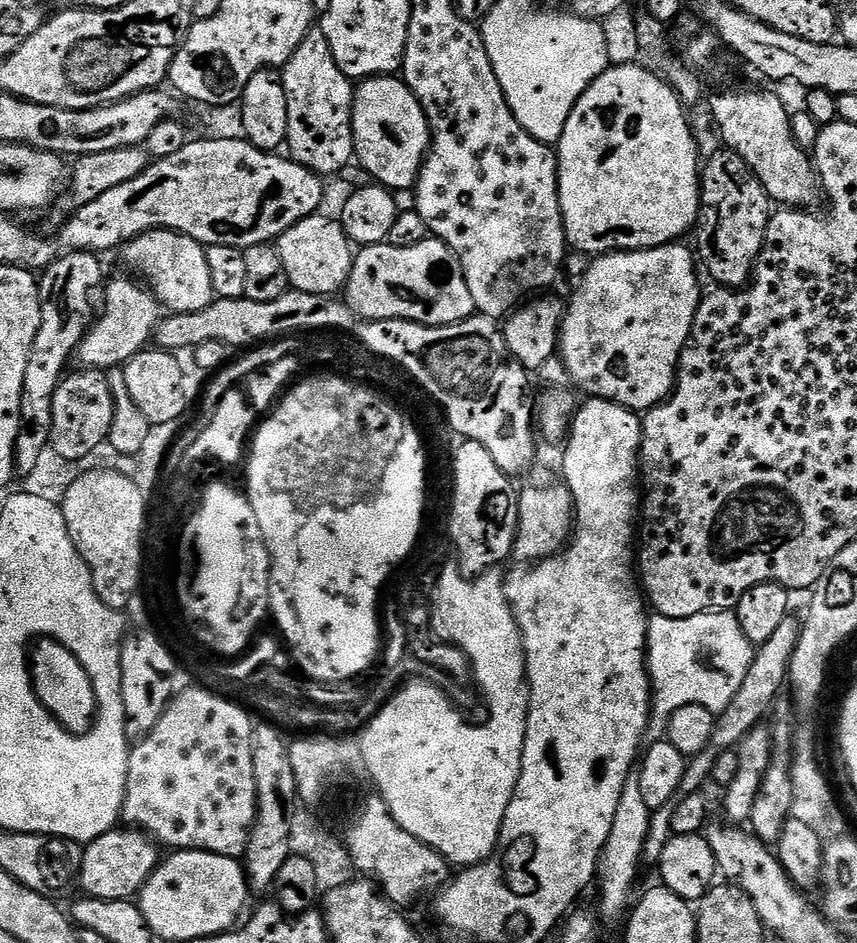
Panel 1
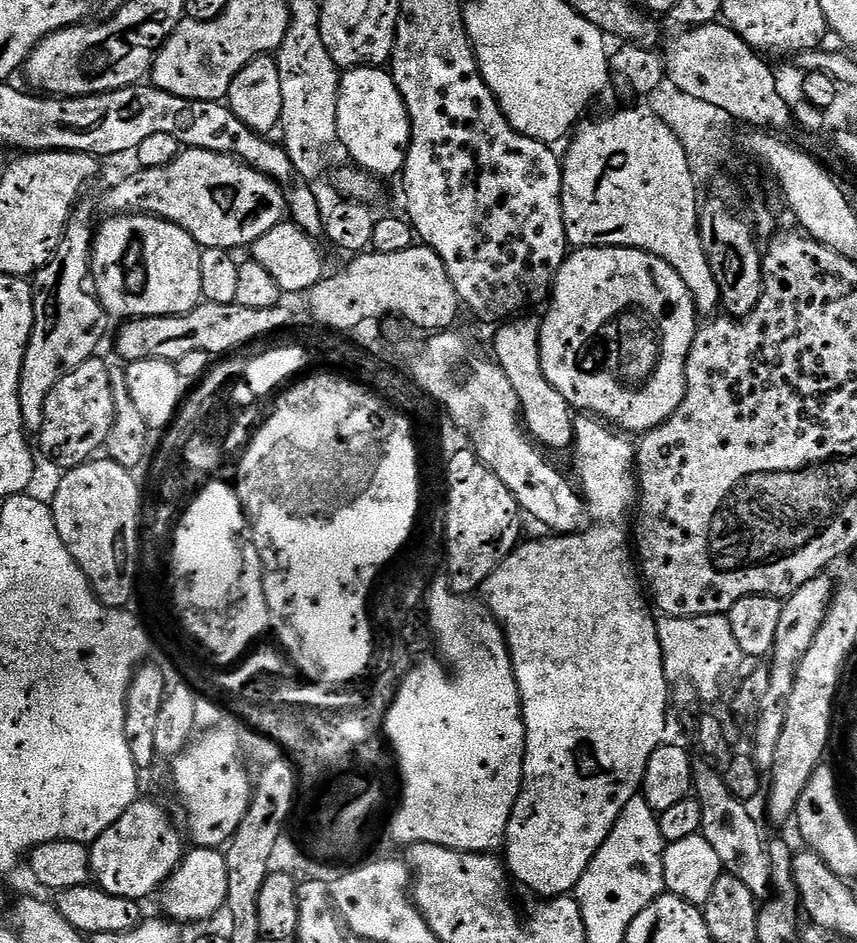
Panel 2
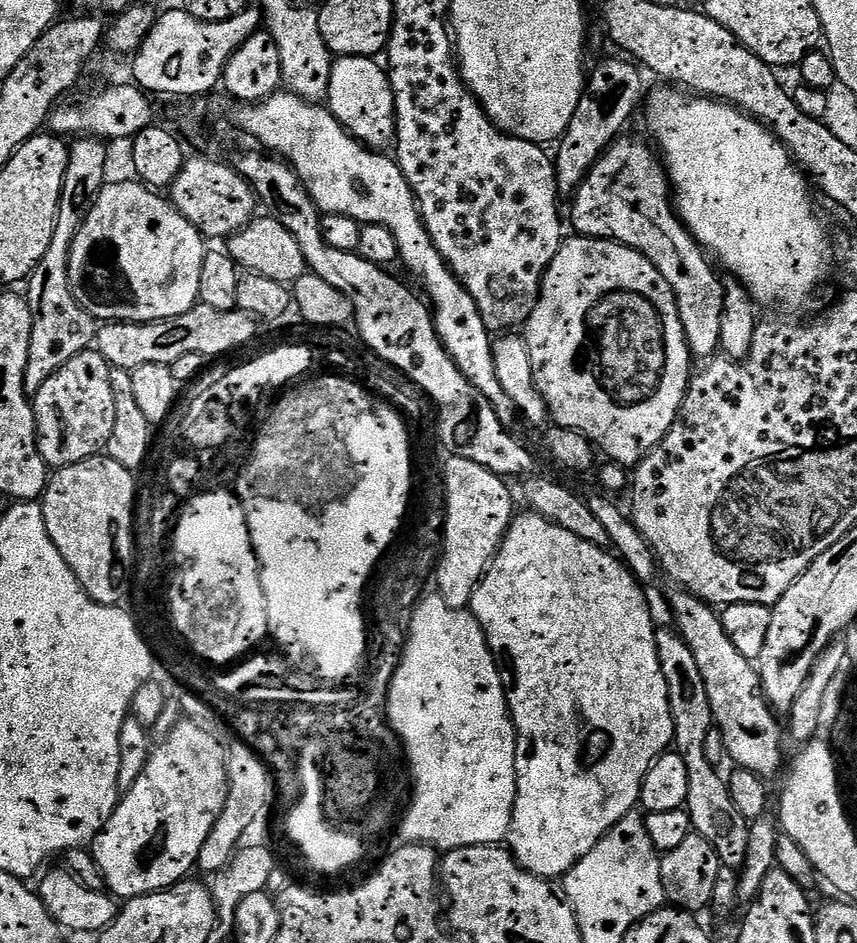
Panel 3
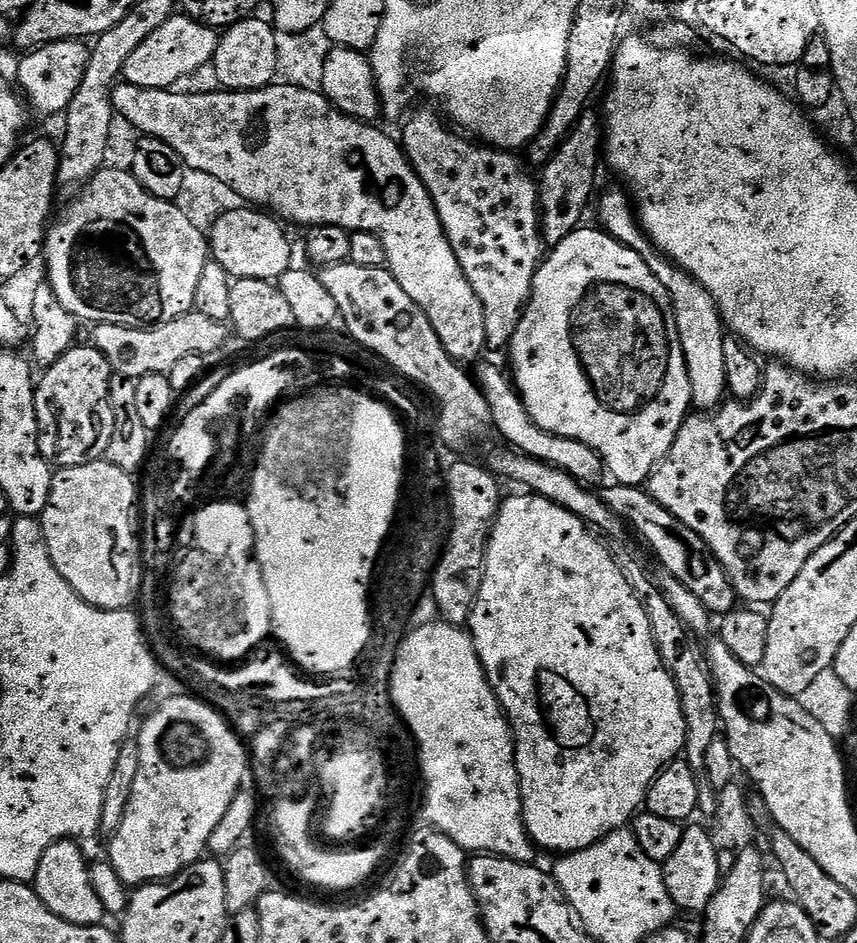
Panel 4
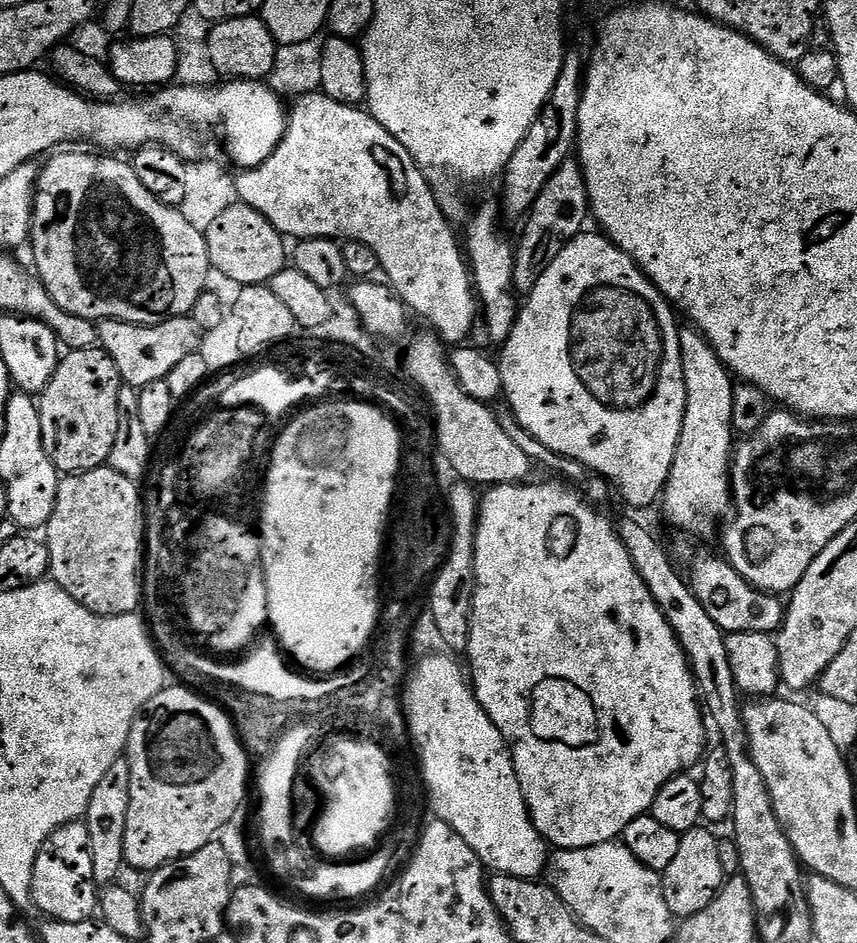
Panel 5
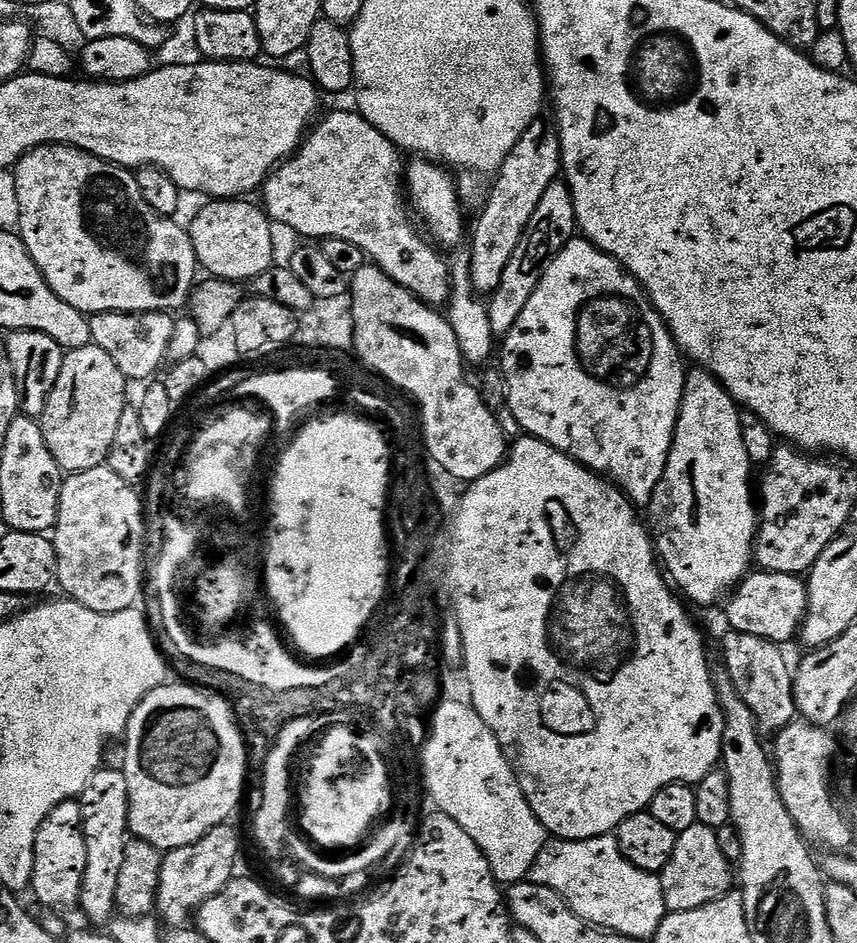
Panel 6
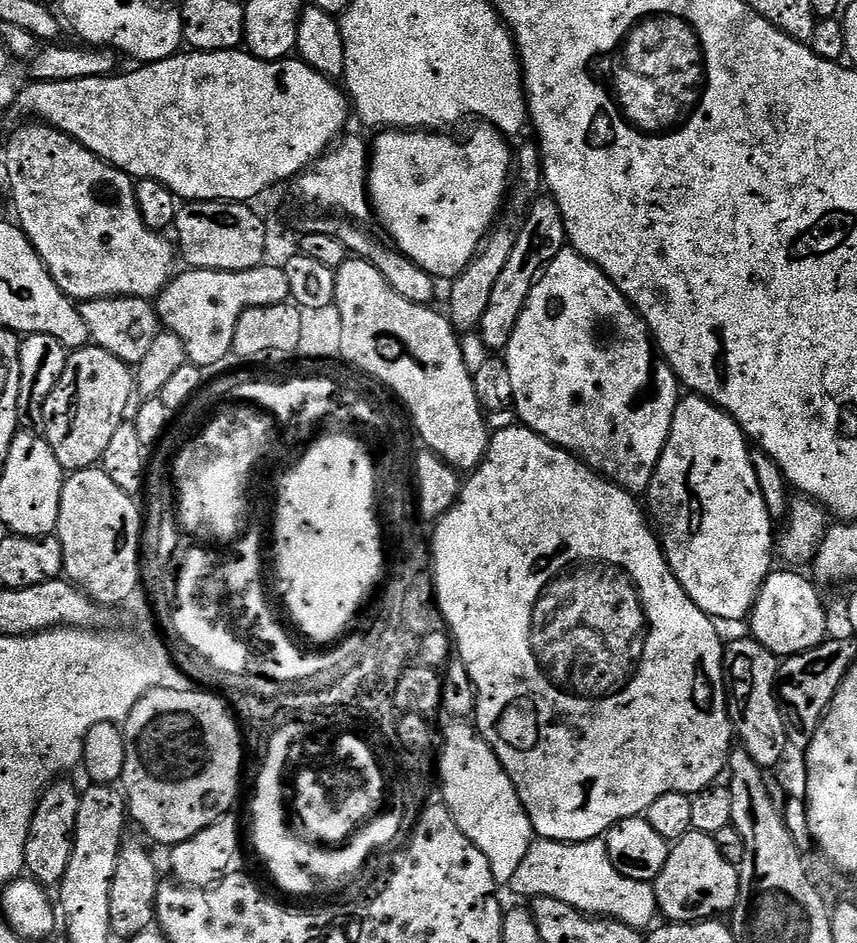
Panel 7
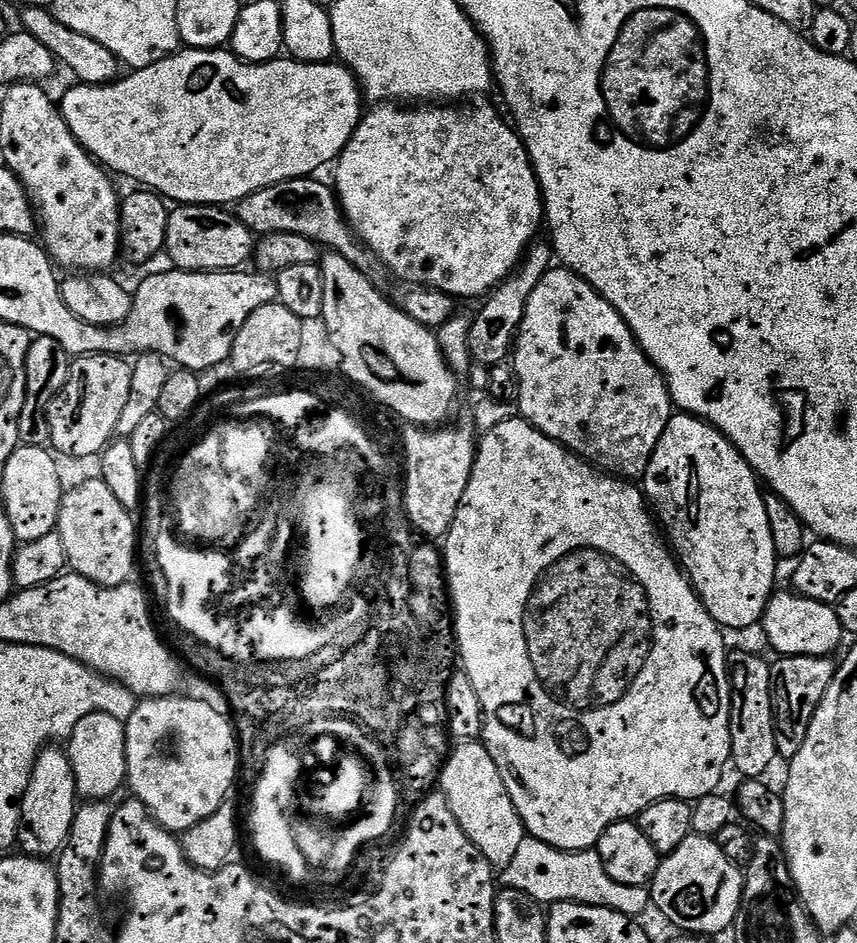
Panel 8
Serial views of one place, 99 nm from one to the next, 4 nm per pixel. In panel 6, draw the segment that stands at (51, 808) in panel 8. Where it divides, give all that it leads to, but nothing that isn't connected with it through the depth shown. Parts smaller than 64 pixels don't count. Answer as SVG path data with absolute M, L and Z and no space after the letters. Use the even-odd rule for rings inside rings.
M79 799L62 802L62 806L54 806L42 822L34 842L34 866L32 867L31 895L36 895L40 904L48 908L73 908L80 902L82 878L86 874L86 838L84 837L84 823L82 822L82 806Z

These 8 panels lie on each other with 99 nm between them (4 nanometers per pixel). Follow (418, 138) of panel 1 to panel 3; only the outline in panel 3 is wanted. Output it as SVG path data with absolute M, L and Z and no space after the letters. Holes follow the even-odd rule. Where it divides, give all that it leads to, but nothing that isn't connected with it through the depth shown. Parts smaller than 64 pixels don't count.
M338 56L330 70L326 107L356 140L373 150L384 150L396 138L396 99L383 63L370 56Z

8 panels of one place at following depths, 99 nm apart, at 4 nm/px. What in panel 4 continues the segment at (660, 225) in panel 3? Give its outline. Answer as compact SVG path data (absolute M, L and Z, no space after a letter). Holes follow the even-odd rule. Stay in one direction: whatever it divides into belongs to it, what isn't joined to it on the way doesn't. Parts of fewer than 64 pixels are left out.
M627 191L608 192L600 200L599 227L618 242L630 246L654 270L658 282L666 286L672 299L674 322L678 326L678 334L682 342L682 354L686 358L686 374L690 378L690 394L692 408L696 410L715 410L725 399L728 383L726 382L726 361L722 346L726 339L726 329L720 319L720 311L710 298L710 294L690 274L686 274L673 264L667 256L661 254L644 235L638 223L633 201Z

